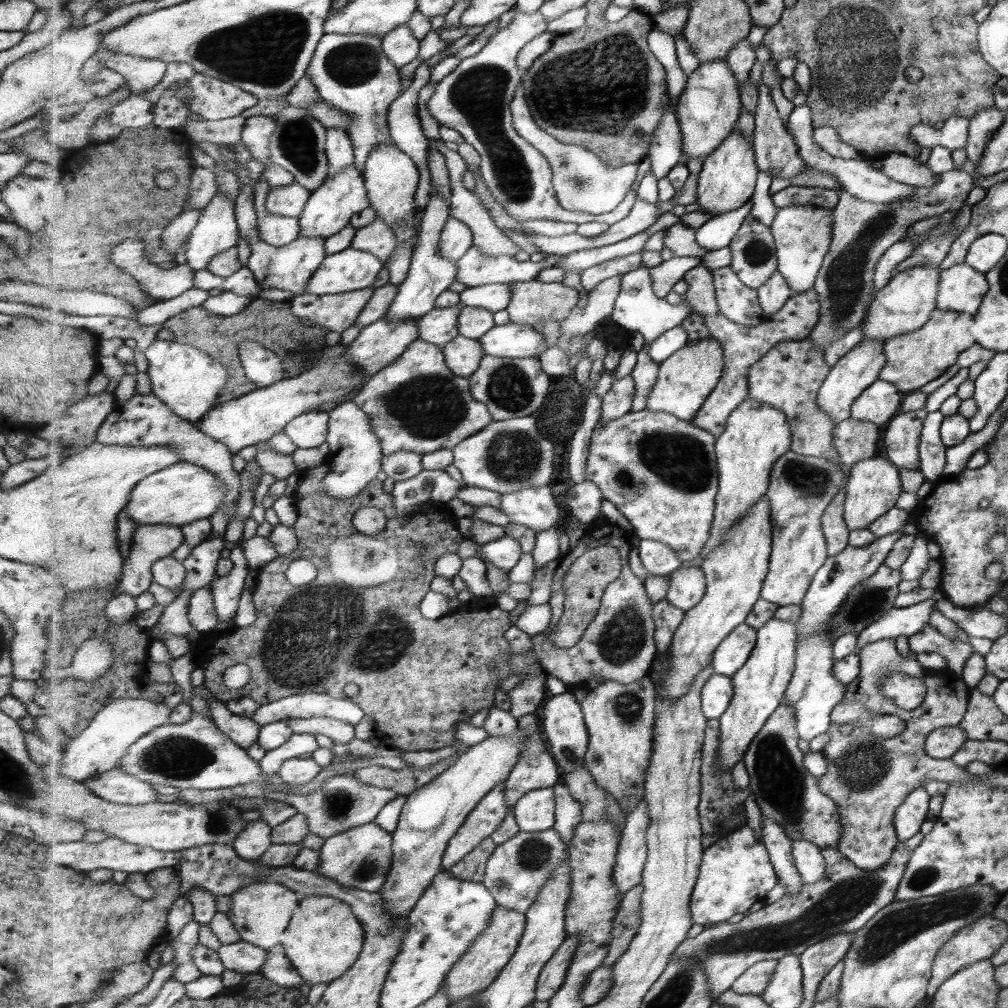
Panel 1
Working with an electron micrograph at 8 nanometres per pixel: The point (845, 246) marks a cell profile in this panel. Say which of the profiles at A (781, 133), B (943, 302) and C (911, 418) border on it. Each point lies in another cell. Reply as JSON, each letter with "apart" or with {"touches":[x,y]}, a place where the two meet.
{"A":{"touches":[790,177]},"B":"apart","C":"apart"}

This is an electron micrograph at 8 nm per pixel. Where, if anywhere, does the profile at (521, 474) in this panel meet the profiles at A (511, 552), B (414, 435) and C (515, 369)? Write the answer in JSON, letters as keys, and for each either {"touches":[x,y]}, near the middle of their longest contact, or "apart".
{"A":"apart","B":{"touches":[473,435]},"C":{"touches":[512,417]}}

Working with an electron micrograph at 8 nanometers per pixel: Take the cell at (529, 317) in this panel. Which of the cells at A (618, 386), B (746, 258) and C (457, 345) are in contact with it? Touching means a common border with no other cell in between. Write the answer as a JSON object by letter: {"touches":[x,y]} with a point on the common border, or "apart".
{"A":"apart","B":"apart","C":"apart"}

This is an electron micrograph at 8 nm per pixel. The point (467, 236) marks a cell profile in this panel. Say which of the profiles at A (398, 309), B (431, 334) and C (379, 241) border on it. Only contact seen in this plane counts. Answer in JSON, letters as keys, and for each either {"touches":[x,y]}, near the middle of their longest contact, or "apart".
{"A":{"touches":[439,247]},"B":"apart","C":"apart"}

